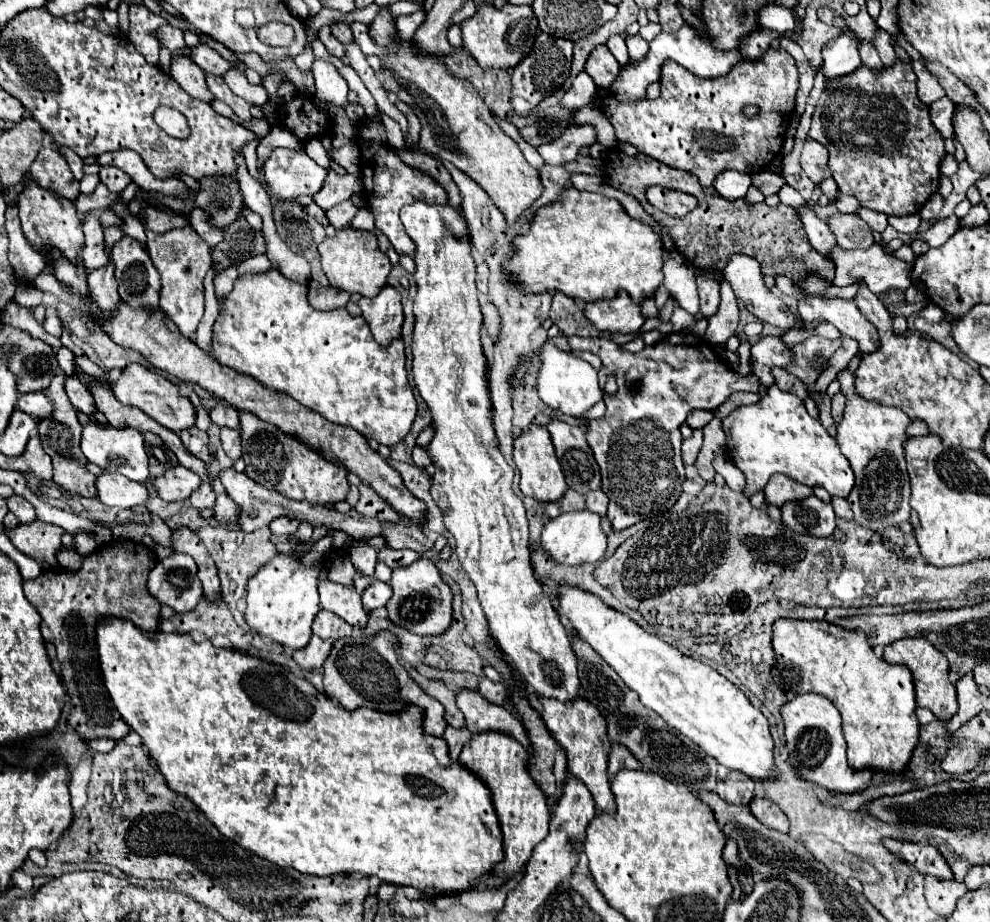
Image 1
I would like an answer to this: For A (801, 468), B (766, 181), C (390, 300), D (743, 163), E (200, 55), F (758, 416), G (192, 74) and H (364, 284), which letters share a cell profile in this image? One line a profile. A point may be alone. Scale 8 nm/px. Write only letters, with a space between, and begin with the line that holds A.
A F
B
C
D
E
G
H

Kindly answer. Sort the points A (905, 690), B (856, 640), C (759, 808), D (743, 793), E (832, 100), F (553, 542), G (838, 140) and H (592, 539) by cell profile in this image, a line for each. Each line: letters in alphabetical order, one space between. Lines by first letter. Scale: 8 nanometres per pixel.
A B
C
D
E G
F H

